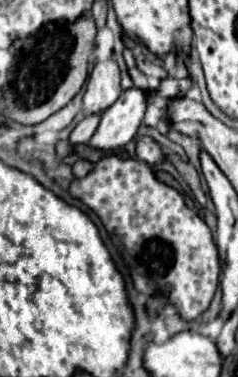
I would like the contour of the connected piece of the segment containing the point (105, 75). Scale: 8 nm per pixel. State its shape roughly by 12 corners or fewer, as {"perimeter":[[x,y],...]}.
{"perimeter":[[97,62],[83,96],[85,114],[103,114],[121,94],[121,70]]}

